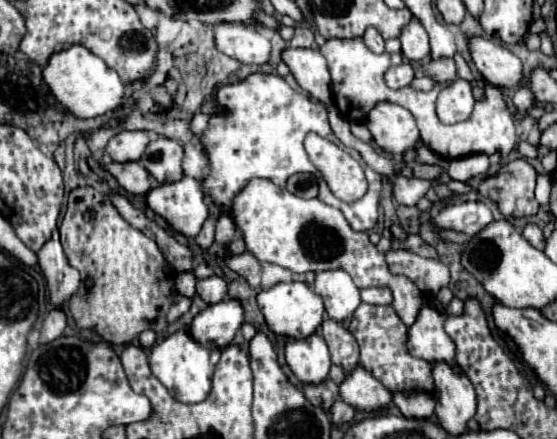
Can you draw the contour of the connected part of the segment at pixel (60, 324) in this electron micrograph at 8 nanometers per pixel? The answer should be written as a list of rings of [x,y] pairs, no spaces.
[[[54,307],[46,319],[44,319],[44,325],[42,325],[42,331],[40,331],[40,343],[50,343],[54,339],[58,339],[64,329],[66,329],[66,313],[58,307]]]

